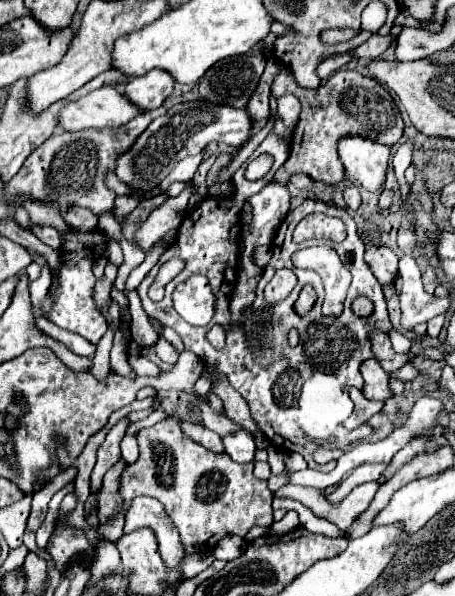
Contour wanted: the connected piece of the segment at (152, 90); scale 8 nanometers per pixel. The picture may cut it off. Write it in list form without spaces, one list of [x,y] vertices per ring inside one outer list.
[[[151,69],[149,73],[131,79],[125,85],[123,93],[137,107],[151,111],[151,109],[157,109],[173,93],[173,87],[175,87],[175,79],[167,71]]]

